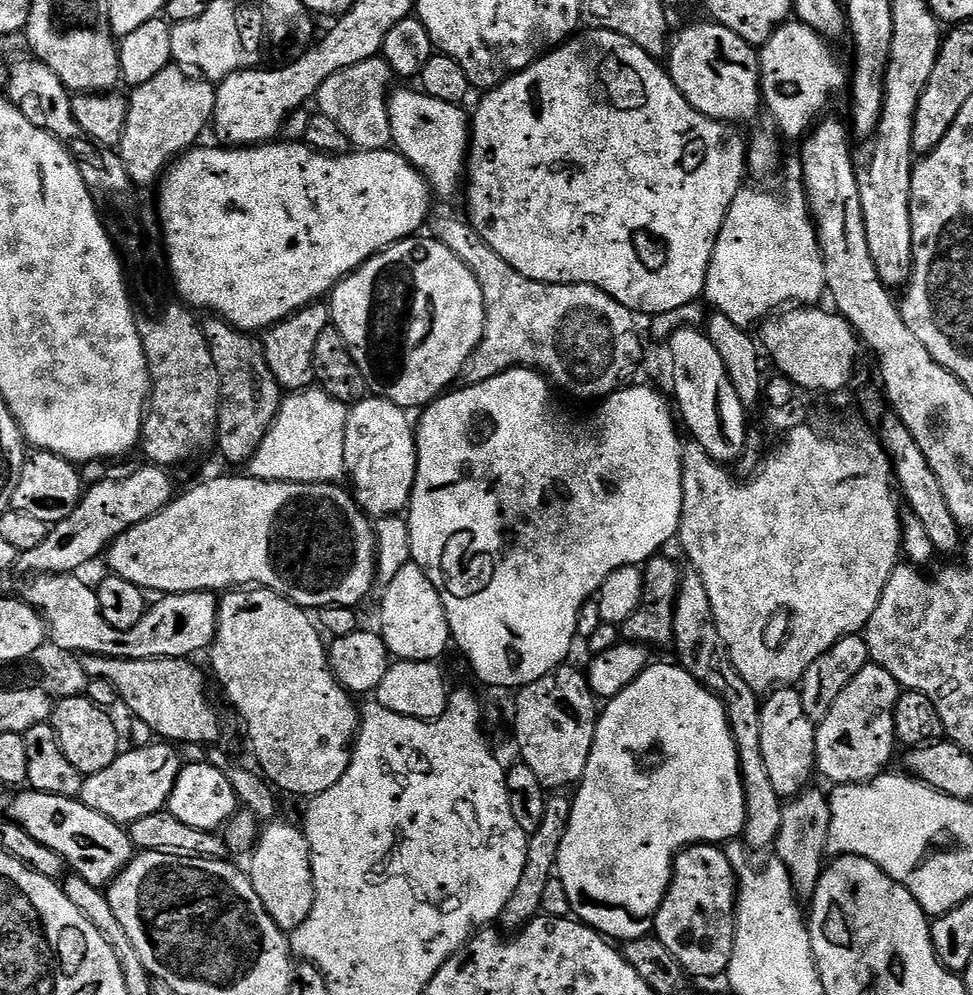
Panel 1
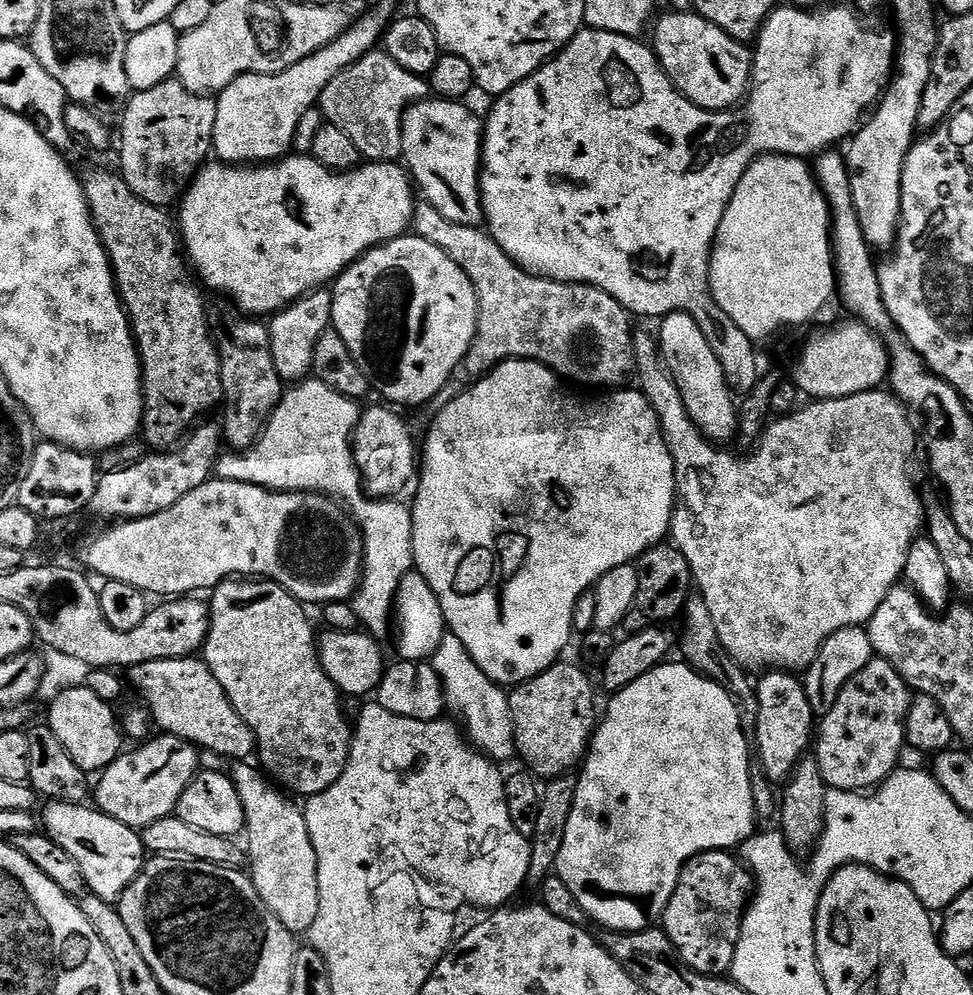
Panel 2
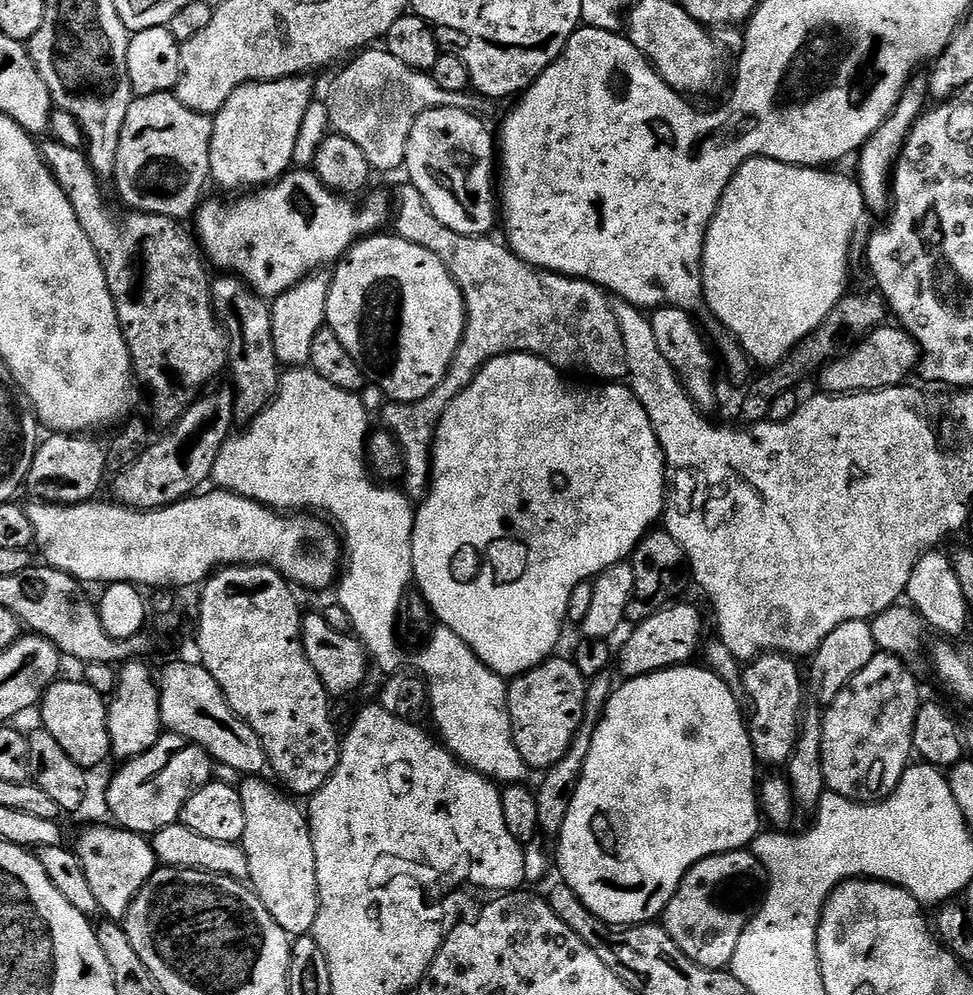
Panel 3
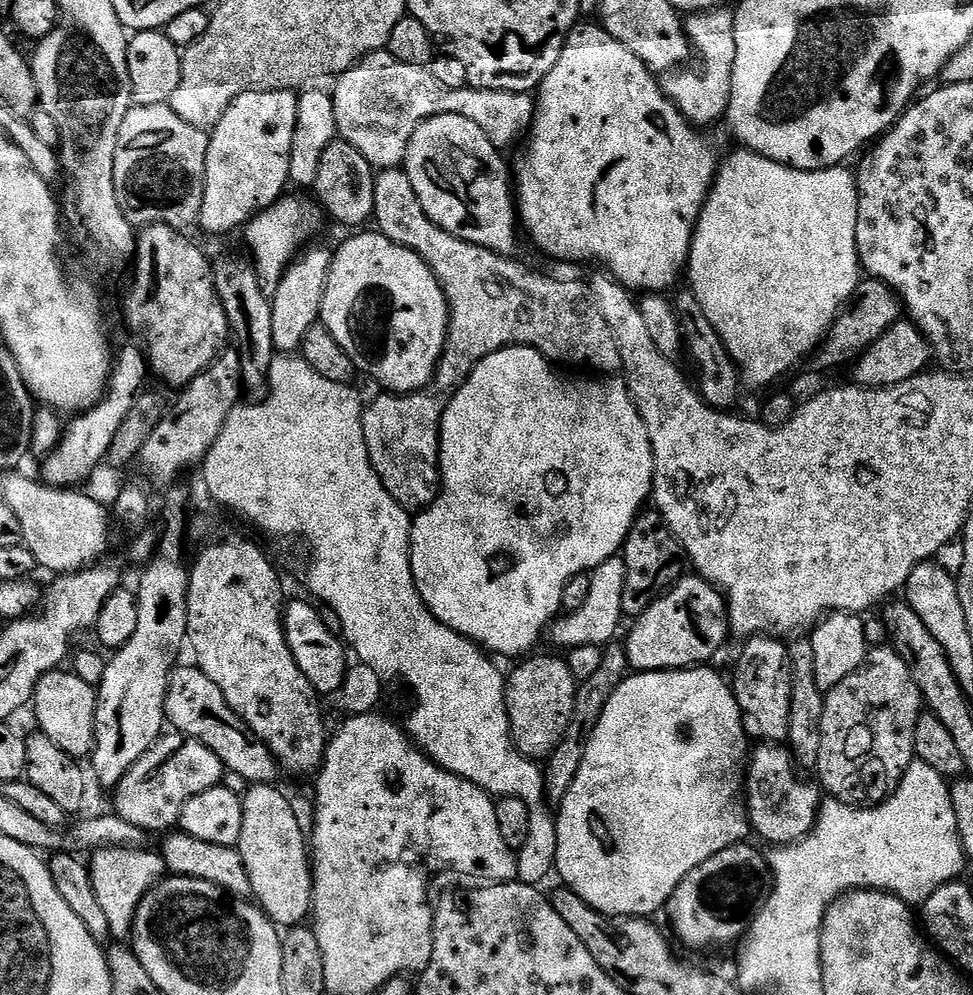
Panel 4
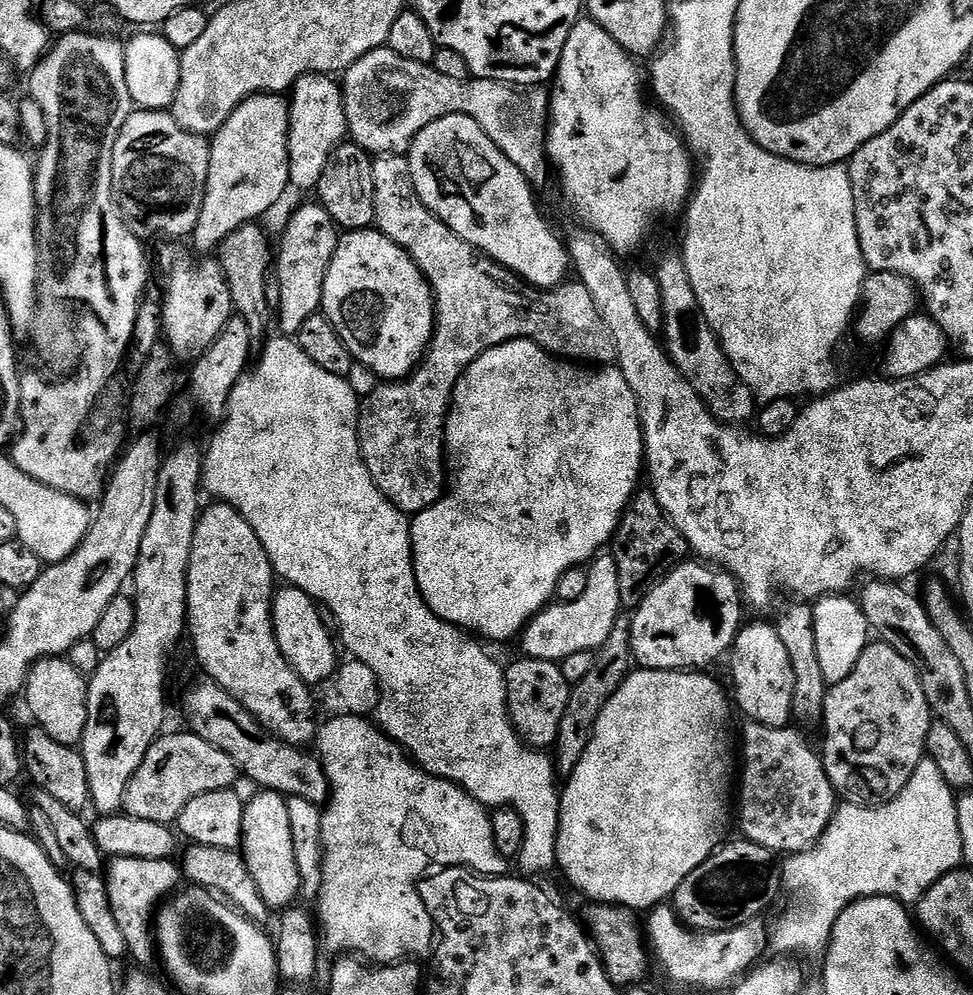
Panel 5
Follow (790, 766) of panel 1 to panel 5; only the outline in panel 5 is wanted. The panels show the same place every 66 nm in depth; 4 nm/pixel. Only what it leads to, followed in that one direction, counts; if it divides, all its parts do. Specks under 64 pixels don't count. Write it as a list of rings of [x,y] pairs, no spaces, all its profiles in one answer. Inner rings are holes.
[[[745,623],[736,636],[731,656],[731,691],[734,693],[735,707],[739,711],[741,708],[751,723],[771,728],[789,727],[794,702],[794,666],[790,666],[790,654],[786,654],[786,645],[783,644],[782,638],[778,638],[775,623]]]

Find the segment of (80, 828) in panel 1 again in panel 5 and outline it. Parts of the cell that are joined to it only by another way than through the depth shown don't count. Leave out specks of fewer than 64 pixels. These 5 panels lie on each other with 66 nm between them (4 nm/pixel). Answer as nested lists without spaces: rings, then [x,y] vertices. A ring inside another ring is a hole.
[[[117,856],[107,865],[106,879],[110,907],[114,909],[114,918],[126,938],[128,956],[140,963],[137,965],[148,966],[144,964],[150,963],[157,955],[154,943],[154,913],[181,887],[181,865],[172,860],[139,860]]]

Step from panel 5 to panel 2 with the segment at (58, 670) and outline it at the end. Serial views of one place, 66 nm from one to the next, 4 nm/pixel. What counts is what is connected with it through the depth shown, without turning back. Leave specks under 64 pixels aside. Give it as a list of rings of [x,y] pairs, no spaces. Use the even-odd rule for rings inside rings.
[[[81,687],[70,690],[63,690],[56,698],[47,705],[48,717],[46,723],[50,730],[66,746],[66,754],[74,758],[74,763],[82,771],[89,774],[99,774],[109,768],[120,756],[122,751],[122,728],[118,723],[118,716],[115,716],[113,705],[106,703],[94,690],[88,687]]]

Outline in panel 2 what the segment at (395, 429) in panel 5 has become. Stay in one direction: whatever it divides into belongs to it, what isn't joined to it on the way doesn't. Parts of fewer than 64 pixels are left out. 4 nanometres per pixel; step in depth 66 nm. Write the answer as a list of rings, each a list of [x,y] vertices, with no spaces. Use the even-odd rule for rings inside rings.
[[[427,202],[415,205],[411,227],[415,235],[426,238],[426,242],[434,242],[446,253],[468,276],[476,291],[478,310],[476,314],[476,333],[472,339],[464,363],[456,367],[456,373],[446,382],[446,386],[436,395],[434,401],[437,409],[442,409],[465,391],[464,375],[479,378],[488,375],[493,368],[507,360],[533,360],[545,364],[551,372],[565,381],[573,380],[576,384],[589,384],[596,390],[612,390],[634,372],[632,359],[632,341],[634,339],[633,321],[630,314],[621,304],[614,302],[610,294],[598,290],[589,284],[567,284],[557,280],[547,280],[541,276],[529,276],[524,268],[519,268],[505,252],[496,245],[496,241],[487,231],[471,224],[450,222],[434,210]]]

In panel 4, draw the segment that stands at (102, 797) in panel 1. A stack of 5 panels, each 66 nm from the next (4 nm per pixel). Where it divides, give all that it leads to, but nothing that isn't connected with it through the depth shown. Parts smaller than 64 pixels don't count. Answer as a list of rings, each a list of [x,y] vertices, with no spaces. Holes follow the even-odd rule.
[[[179,734],[161,735],[156,743],[126,770],[126,774],[116,785],[114,795],[116,795],[115,815],[126,818],[130,826],[138,826],[146,834],[152,832],[167,833],[175,829],[180,823],[180,815],[190,802],[202,790],[221,787],[223,776],[226,776],[224,763],[202,742],[198,742],[189,736]]]

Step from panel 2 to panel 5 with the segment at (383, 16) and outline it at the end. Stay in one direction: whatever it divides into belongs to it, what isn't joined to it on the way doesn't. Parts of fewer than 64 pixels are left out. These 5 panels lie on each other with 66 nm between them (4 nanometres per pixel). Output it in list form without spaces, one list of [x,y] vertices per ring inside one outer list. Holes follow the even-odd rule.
[[[265,94],[263,96],[252,96],[249,100],[244,100],[236,107],[234,114],[230,114],[230,118],[226,118],[226,122],[211,137],[210,143],[210,174],[206,178],[206,198],[202,202],[202,214],[198,218],[198,226],[194,226],[190,237],[190,244],[197,253],[212,254],[219,249],[223,240],[230,234],[234,234],[234,230],[238,230],[244,224],[250,224],[259,221],[259,216],[264,216],[280,199],[284,196],[284,191],[289,191],[290,185],[290,158],[288,157],[288,100],[280,94]]]

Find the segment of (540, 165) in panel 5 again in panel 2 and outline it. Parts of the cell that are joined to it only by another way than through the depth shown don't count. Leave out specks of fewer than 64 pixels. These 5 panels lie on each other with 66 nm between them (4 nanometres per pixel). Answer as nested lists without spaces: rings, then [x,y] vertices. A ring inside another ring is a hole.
[[[373,50],[354,62],[354,66],[342,70],[342,74],[322,90],[318,108],[327,123],[338,126],[338,130],[358,146],[365,161],[396,162],[402,156],[400,126],[404,110],[417,100],[425,99],[429,92],[425,77],[402,70],[384,51]]]

